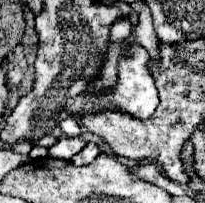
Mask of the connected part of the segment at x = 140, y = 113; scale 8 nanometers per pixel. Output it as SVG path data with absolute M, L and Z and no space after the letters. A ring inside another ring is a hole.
M116 20L112 24L112 40L116 44L124 44L124 48L120 48L120 58L118 58L118 78L116 78L116 86L110 86L108 90L100 90L100 92L92 92L92 94L80 94L70 106L70 114L72 116L80 116L80 114L96 114L102 108L114 108L120 112L126 112L138 120L148 120L152 118L154 110L159 104L159 95L156 86L154 86L154 76L148 70L148 52L144 46L140 44L130 44L126 42L126 38L132 32L132 24L128 20Z

